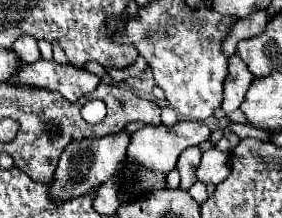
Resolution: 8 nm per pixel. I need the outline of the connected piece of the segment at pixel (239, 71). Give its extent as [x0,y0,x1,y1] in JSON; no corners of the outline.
[221,54,253,116]

